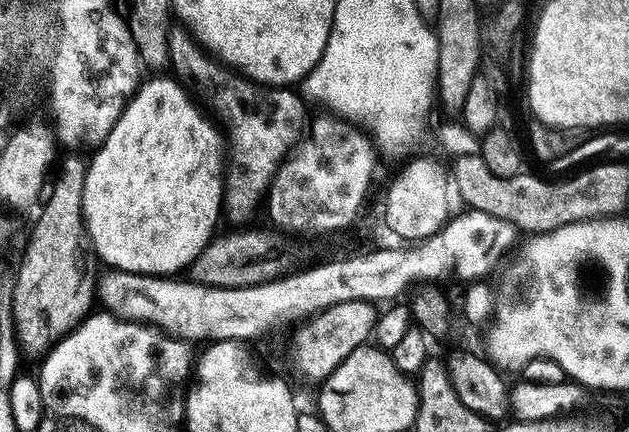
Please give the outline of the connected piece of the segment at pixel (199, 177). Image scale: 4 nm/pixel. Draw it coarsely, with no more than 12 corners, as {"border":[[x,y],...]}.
{"border":[[177,79],[138,85],[89,157],[111,269],[173,277],[215,235],[220,132]]}

